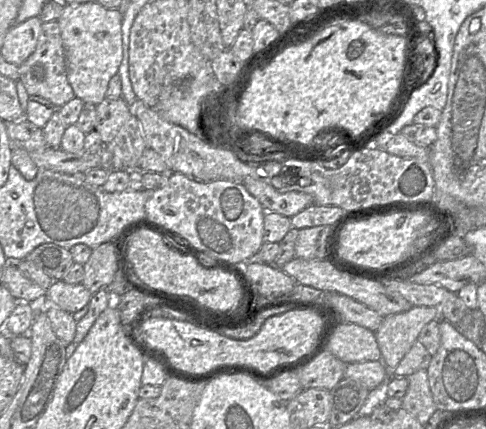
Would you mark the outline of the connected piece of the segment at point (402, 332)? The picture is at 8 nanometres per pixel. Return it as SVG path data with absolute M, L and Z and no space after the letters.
M413 306L410 310L383 318L375 337L381 352L381 361L393 371L418 339L422 328L432 320L441 320L439 309Z

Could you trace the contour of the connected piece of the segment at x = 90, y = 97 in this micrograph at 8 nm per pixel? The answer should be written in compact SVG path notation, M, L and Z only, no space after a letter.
M99 3L66 4L57 20L65 53L66 77L75 97L84 103L99 104L106 97L109 80L122 61L122 13Z

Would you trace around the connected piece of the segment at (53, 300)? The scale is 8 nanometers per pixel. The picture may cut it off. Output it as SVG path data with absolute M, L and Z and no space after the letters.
M54 280L46 290L48 304L55 305L71 314L88 305L92 293L82 284L68 284L63 280Z

